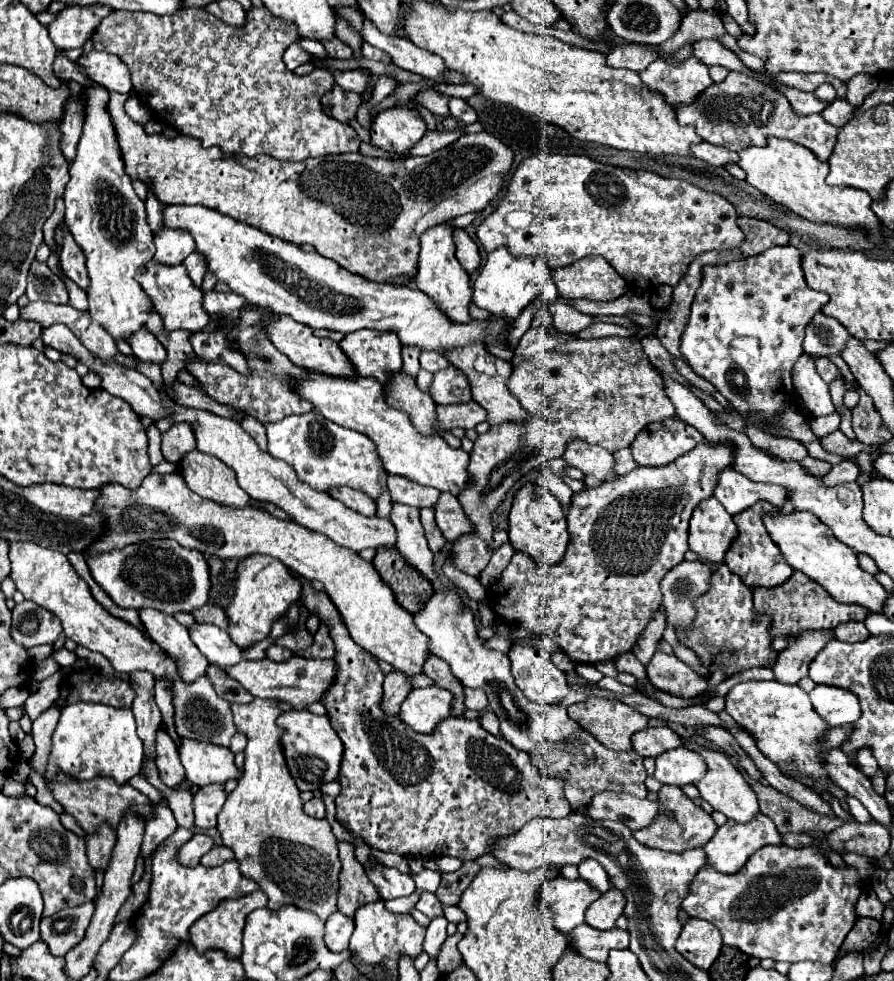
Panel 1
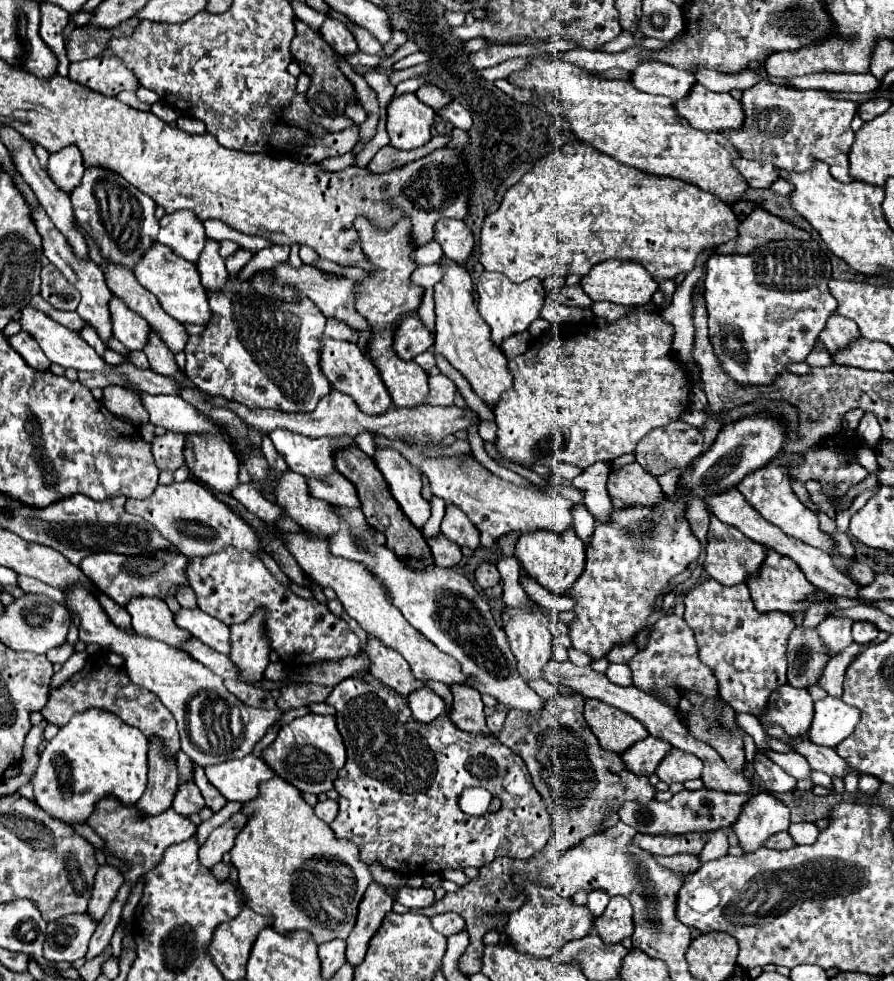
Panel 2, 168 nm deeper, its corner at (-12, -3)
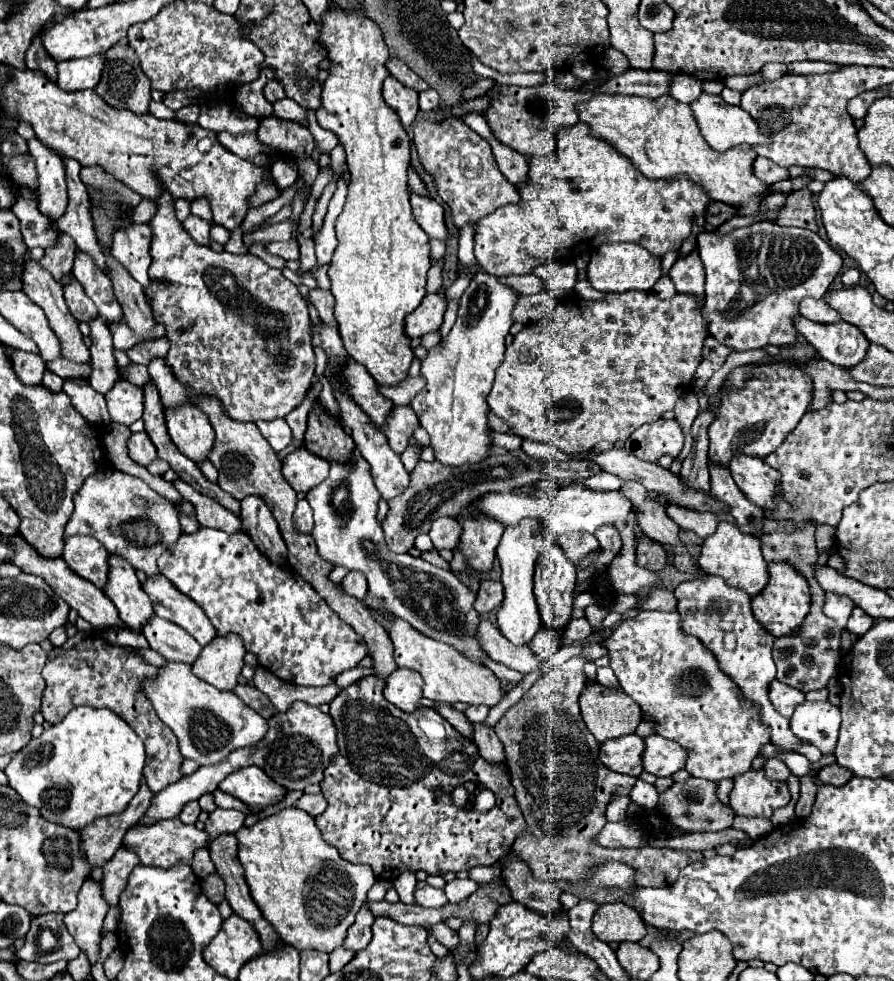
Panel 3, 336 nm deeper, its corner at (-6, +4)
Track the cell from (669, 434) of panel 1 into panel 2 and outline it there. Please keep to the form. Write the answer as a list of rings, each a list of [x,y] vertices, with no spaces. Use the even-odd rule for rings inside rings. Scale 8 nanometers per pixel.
[[[674,421],[666,427],[654,429],[650,431],[644,439],[640,439],[634,455],[636,455],[636,463],[640,463],[650,475],[658,477],[674,467],[678,469],[686,469],[688,463],[692,463],[696,457],[700,457],[704,453],[704,441],[702,435],[696,427],[684,423],[684,421]]]

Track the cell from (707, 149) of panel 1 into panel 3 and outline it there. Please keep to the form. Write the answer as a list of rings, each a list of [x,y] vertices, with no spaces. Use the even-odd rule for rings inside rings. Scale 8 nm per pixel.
[[[756,158],[754,164],[752,164],[752,172],[754,176],[758,176],[764,184],[774,184],[774,182],[780,182],[780,180],[786,180],[788,178],[788,170],[774,164],[772,160],[766,160],[766,158]]]

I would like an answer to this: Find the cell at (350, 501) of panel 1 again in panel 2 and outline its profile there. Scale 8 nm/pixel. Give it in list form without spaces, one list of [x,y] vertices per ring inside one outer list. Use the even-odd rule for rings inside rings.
[[[338,471],[326,475],[324,479],[308,479],[308,491],[312,497],[322,499],[326,503],[346,505],[346,507],[360,505],[354,485],[346,477],[342,477]]]

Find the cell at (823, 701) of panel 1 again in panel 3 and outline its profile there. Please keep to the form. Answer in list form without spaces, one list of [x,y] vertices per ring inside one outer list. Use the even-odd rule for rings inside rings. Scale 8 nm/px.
[[[806,700],[794,710],[794,716],[790,718],[790,728],[800,740],[816,746],[824,756],[832,756],[838,742],[840,708],[828,700]]]

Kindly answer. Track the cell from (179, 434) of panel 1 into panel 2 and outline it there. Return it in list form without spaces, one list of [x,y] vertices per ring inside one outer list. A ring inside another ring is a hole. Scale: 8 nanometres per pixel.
[[[164,433],[160,437],[152,439],[152,455],[156,461],[156,467],[162,471],[176,471],[184,465],[184,435],[176,433]]]

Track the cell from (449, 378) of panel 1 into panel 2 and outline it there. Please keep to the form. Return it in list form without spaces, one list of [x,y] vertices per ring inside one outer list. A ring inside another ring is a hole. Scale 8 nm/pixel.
[[[442,373],[428,377],[428,395],[424,399],[426,405],[452,405],[456,395],[456,385]]]

